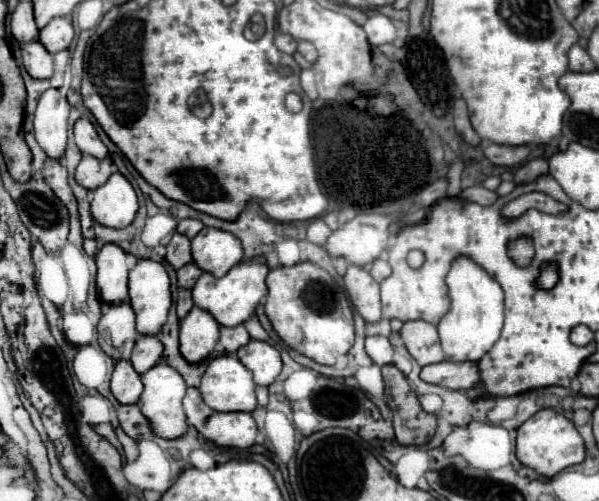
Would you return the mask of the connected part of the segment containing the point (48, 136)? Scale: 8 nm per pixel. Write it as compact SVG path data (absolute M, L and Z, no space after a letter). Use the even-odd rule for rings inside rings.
M59 88L41 94L35 110L35 138L51 158L61 158L67 146L69 102Z

